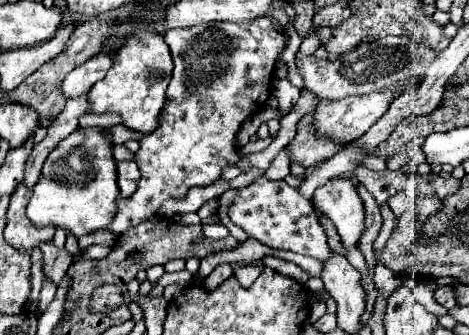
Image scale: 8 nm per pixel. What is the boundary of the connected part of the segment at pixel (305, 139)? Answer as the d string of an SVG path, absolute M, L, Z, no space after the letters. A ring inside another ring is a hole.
M314 112L302 116L298 122L296 138L288 144L292 152L292 162L300 162L306 168L312 168L320 162L326 162L336 152L344 150L348 144L332 142L332 138L316 138L316 124L314 124Z

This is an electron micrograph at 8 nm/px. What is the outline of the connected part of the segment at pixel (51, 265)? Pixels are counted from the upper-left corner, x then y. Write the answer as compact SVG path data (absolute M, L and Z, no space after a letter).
M44 242L40 248L44 252L44 274L52 278L54 284L58 284L74 262L74 256L66 248L56 248L52 242Z

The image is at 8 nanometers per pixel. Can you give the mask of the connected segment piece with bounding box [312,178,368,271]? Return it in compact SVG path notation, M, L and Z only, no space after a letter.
M332 178L316 188L312 202L334 222L344 246L348 246L350 264L358 271L366 271L364 256L356 247L364 232L364 206L354 182L350 178Z

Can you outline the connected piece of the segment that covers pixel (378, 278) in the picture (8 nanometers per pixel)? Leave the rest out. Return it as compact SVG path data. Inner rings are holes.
M380 262L380 264L376 265L376 270L374 270L374 284L376 284L380 294L392 294L402 284L402 280L388 266L384 266Z

